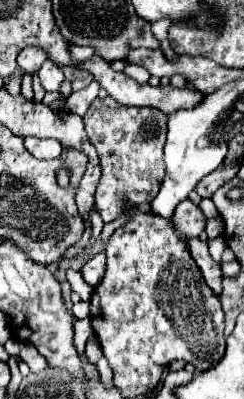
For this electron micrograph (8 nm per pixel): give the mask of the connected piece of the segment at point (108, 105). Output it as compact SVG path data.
M107 96L97 98L89 106L83 122L91 144L99 152L103 168L101 182L95 192L95 202L103 222L111 222L121 214L123 198L127 198L131 204L151 202L165 176L163 144L167 132L167 114L159 112L159 108L123 106Z

